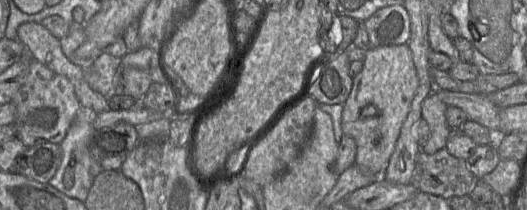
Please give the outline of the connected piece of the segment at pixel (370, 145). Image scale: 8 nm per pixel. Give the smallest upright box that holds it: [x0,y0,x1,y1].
[341,44,419,176]

